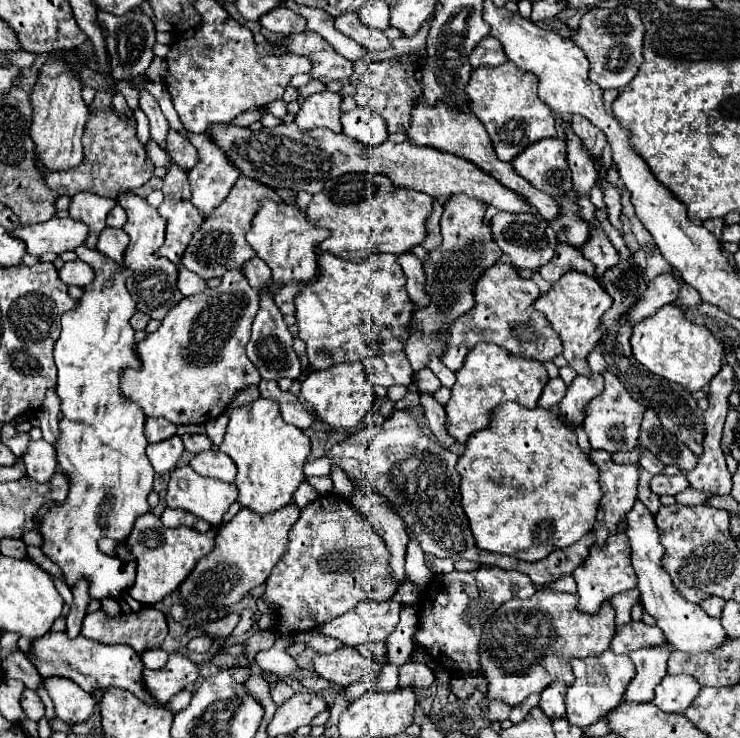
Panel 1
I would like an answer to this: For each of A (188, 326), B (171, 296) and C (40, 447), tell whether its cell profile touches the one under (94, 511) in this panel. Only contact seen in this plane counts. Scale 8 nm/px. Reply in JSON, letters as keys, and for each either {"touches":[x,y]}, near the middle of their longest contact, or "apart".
{"A":{"touches":[120,382]},"B":{"touches":[126,285]},"C":{"touches":[56,457]}}

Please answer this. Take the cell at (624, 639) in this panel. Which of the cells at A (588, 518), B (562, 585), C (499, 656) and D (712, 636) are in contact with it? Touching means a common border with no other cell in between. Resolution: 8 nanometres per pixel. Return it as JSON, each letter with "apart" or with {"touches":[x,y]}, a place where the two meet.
{"A":"apart","B":"apart","C":{"touches":[612,637]},"D":{"touches":[663,635]}}

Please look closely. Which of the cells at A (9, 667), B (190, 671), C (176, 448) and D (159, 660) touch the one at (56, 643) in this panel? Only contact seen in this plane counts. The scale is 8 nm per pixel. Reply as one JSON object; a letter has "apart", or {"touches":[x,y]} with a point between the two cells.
{"A":{"touches":[33,666]},"B":{"touches":[148,691]},"C":"apart","D":{"touches":[142,660]}}

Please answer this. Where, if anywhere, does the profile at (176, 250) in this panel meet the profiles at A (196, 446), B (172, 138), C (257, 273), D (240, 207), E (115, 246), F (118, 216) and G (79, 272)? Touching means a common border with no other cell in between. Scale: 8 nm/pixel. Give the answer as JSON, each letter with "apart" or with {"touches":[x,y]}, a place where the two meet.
{"A":"apart","B":{"touches":[181,167]},"C":"apart","D":{"touches":[190,240]},"E":"apart","F":"apart","G":"apart"}

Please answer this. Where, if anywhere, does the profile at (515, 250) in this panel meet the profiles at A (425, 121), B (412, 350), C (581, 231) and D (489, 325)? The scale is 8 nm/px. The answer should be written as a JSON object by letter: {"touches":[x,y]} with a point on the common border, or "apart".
{"A":{"touches":[539,216]},"B":{"touches":[496,242]},"C":{"touches":[554,231]},"D":{"touches":[511,264]}}

